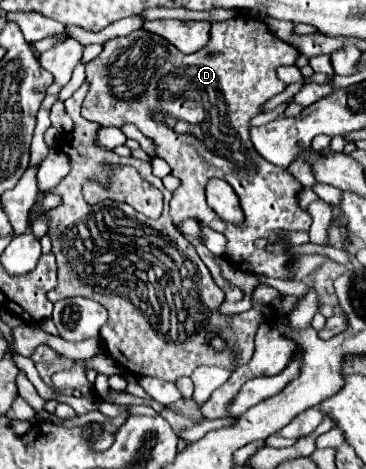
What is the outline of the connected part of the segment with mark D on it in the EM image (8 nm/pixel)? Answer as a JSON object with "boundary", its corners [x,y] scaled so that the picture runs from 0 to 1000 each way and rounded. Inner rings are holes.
{"boundary":[[[678,34],[585,47],[574,64],[574,90],[525,119],[470,107],[470,94],[432,72],[372,64],[350,77],[322,77],[284,90],[284,107],[273,111],[273,119],[235,136],[235,175],[246,179],[246,192],[224,222],[224,252],[273,269],[366,264],[393,290],[415,294],[432,311],[432,333],[448,337],[464,350],[470,371],[492,380],[492,397],[464,426],[470,473],[486,482],[497,469],[530,465],[574,482],[579,490],[607,495],[623,507],[617,554],[661,580],[721,580],[727,588],[781,593],[781,554],[792,546],[743,546],[721,529],[699,529],[694,512],[732,507],[738,516],[776,516],[765,490],[842,490],[852,465],[814,439],[814,409],[825,405],[825,392],[809,388],[776,358],[732,350],[716,333],[699,328],[678,294],[678,260],[710,239],[721,217],[781,188],[781,179],[770,179],[770,171],[760,171],[754,162],[754,145],[798,141],[809,136],[809,128],[814,107],[803,98],[760,85],[721,47]],[[574,380],[601,380],[639,401],[667,448],[661,486],[617,478],[563,435],[557,401]]]}

